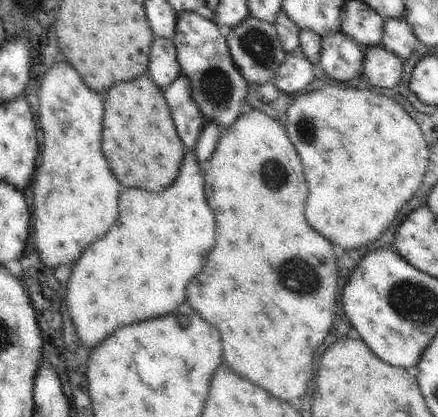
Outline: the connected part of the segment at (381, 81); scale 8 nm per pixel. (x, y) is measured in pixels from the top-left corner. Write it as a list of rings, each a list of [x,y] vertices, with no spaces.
[[[381,44],[368,47],[362,71],[365,85],[372,90],[396,87],[402,77],[402,64],[400,57],[386,51]]]

